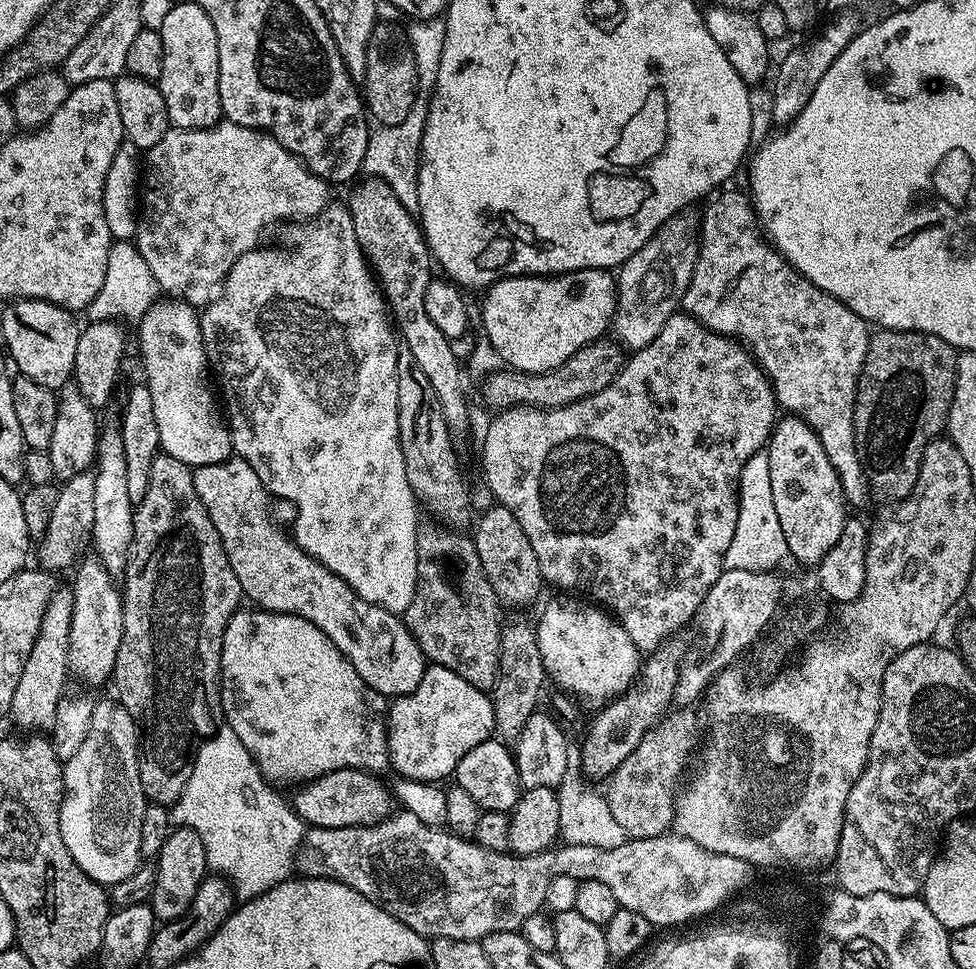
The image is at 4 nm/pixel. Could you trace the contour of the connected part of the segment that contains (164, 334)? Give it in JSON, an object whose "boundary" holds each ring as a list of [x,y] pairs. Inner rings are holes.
{"boundary":[[[160,298],[139,318],[138,325],[140,360],[144,363],[143,379],[153,399],[161,451],[191,468],[228,460],[233,455],[231,429],[225,424],[212,381],[197,309],[184,300]]]}

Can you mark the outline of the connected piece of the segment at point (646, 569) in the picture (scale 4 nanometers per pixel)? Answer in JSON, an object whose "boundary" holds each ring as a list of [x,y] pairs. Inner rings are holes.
{"boundary":[[[675,314],[662,326],[662,330],[658,331],[658,336],[654,338],[645,348],[633,351],[631,355],[625,359],[624,366],[619,374],[614,378],[614,382],[610,382],[610,386],[606,386],[606,390],[598,390],[598,394],[582,398],[573,404],[567,404],[565,408],[505,408],[488,424],[488,429],[484,432],[484,445],[480,448],[480,464],[484,467],[484,480],[488,483],[488,488],[492,491],[492,500],[502,505],[506,510],[510,510],[510,514],[514,514],[514,518],[518,522],[518,526],[522,526],[522,530],[526,534],[526,538],[530,538],[530,546],[534,546],[534,558],[538,558],[538,566],[540,567],[540,575],[545,581],[548,580],[552,584],[557,584],[560,588],[577,588],[580,592],[585,592],[585,597],[591,598],[597,605],[603,606],[617,622],[626,630],[626,634],[630,634],[630,642],[634,642],[634,646],[640,649],[641,653],[651,654],[660,647],[661,644],[670,640],[676,630],[683,626],[684,623],[691,621],[698,609],[702,606],[702,598],[706,598],[706,594],[710,590],[710,586],[714,586],[716,579],[720,577],[720,573],[724,571],[724,555],[730,546],[730,542],[734,538],[734,530],[738,522],[738,510],[740,509],[740,472],[744,468],[744,463],[752,457],[756,452],[761,451],[768,443],[768,437],[772,434],[772,429],[778,419],[778,405],[776,403],[776,393],[772,390],[772,384],[764,375],[764,371],[760,369],[760,365],[752,358],[751,352],[744,347],[743,344],[735,341],[730,336],[723,336],[717,332],[712,332],[706,326],[698,323],[694,317],[687,314]]]}

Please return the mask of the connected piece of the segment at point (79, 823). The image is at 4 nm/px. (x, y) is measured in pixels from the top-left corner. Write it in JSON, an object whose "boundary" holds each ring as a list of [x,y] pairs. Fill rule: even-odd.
{"boundary":[[[115,699],[104,700],[95,705],[90,718],[90,730],[78,746],[74,758],[63,761],[64,801],[60,807],[60,829],[62,842],[70,850],[70,858],[78,862],[80,869],[91,880],[111,886],[130,878],[142,864],[142,814],[146,797],[140,777],[140,753],[138,751],[138,729],[130,714]]]}

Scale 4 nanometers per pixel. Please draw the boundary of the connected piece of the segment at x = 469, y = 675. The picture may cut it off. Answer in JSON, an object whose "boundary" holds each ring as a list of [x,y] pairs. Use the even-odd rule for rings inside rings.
{"boundary":[[[439,522],[433,525],[433,528],[423,529],[417,535],[420,576],[415,598],[402,613],[403,622],[419,642],[420,649],[429,663],[441,664],[446,666],[446,670],[454,670],[454,674],[466,678],[466,682],[476,688],[491,690],[499,672],[499,642],[502,629],[502,620],[496,617],[496,595],[480,565],[475,539],[471,535],[463,536],[460,533],[463,531],[452,526]]]}

